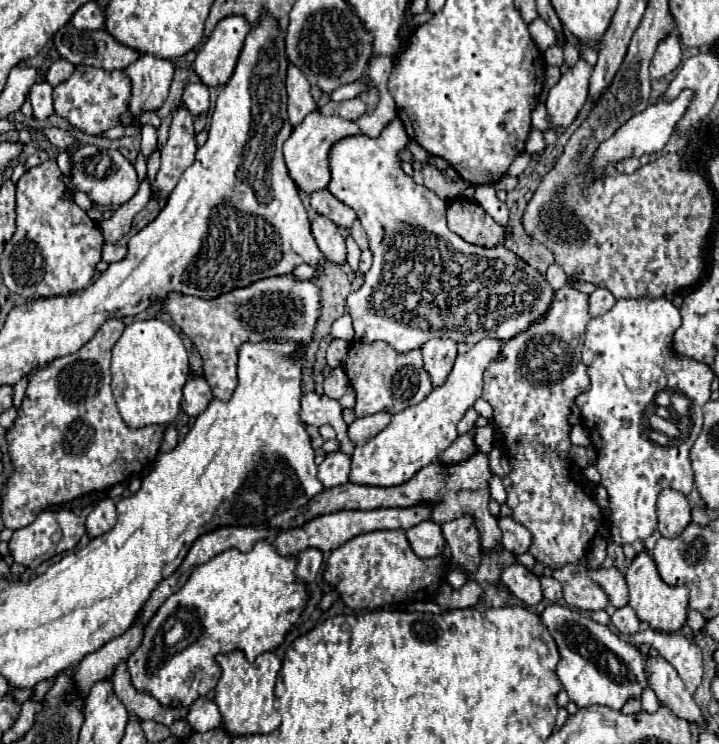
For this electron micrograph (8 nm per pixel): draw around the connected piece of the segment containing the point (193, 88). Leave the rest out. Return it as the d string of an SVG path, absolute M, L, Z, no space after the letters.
M193 82L183 90L183 104L193 116L201 116L209 110L209 90L203 82Z

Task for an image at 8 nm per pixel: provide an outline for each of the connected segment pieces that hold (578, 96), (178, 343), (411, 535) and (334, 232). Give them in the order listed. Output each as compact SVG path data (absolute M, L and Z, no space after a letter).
M579 60L573 68L569 68L561 76L557 86L551 88L545 106L547 106L549 126L557 134L563 134L569 128L569 124L575 120L577 112L585 104L589 94L591 70L593 68L587 62Z
M157 318L129 324L113 346L111 376L119 414L129 428L173 422L181 406L183 386L189 380L189 358L181 336Z
M423 520L415 526L411 526L409 530L405 530L405 534L407 534L407 540L409 540L413 552L419 558L439 556L445 548L445 538L443 538L441 526L431 520Z
M317 216L311 222L311 230L313 230L315 242L317 242L319 250L323 252L323 256L327 258L327 262L343 264L347 258L347 248L345 248L345 240L343 240L339 228L325 216Z

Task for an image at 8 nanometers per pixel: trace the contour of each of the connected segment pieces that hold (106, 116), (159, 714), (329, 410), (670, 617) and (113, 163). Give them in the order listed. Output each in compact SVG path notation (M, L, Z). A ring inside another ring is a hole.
M77 66L73 76L63 84L55 86L53 90L55 114L65 118L73 128L91 136L99 136L107 128L119 124L119 116L127 110L129 96L131 96L131 84L123 70L107 72L93 66Z
M125 662L117 664L115 674L113 674L113 684L117 690L117 696L121 702L127 706L129 712L135 712L141 720L155 720L161 724L171 726L175 720L185 717L188 713L187 707L163 708L153 696L141 694L131 686L131 680L127 676L127 666Z
M307 392L301 396L301 410L299 410L299 418L303 424L311 424L311 426L323 426L323 424L331 424L337 432L337 442L339 442L339 450L345 452L347 456L353 456L353 444L347 436L347 424L341 418L341 404L333 398L327 396L319 396L317 392Z
M643 550L637 554L637 558L631 562L631 566L625 572L627 586L629 586L629 606L637 612L637 618L641 622L647 622L653 630L663 634L673 634L683 628L687 622L687 588L683 586L669 586L659 578L659 572L655 568L653 558Z
M81 146L71 152L71 182L77 190L85 192L97 206L121 206L133 198L139 188L133 164L119 152L97 146Z

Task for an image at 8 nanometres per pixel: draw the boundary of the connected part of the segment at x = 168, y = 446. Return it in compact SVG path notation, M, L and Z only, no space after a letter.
M167 426L161 443L161 451L169 452L178 444L178 432L172 426Z

